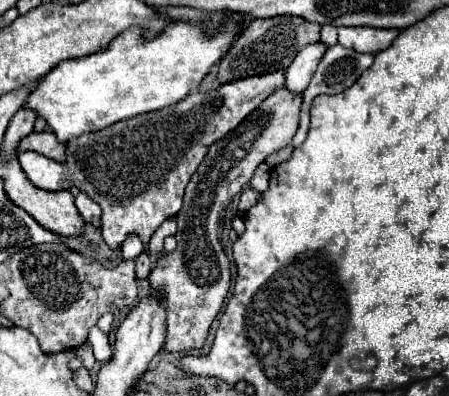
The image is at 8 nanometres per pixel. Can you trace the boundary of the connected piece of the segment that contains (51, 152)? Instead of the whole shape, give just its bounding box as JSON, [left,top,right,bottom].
[19,132,65,162]

